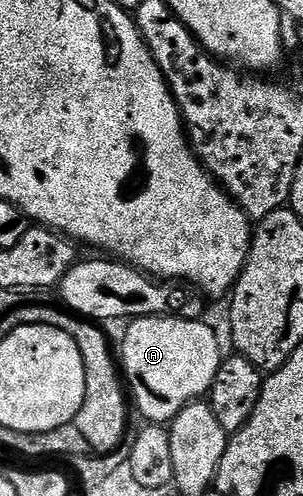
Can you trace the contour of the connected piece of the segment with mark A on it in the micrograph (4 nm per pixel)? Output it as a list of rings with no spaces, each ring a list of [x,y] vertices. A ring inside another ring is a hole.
[[[164,314],[161,316],[141,316],[126,325],[127,333],[123,336],[123,360],[121,356],[121,372],[129,389],[133,408],[144,416],[144,421],[170,425],[185,406],[202,401],[213,386],[213,378],[217,378],[219,365],[223,363],[224,353],[219,353],[219,340],[209,325],[202,319],[188,320],[186,315]]]

